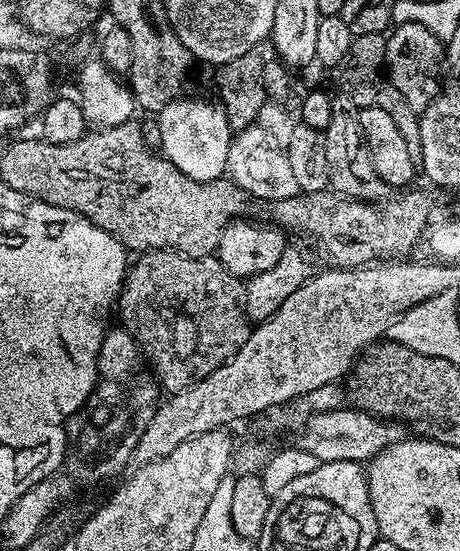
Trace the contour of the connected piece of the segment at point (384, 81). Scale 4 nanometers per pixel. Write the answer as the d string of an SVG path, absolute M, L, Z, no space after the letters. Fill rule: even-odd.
M380 32L355 36L350 52L336 72L339 82L342 83L340 92L357 109L375 108L387 112L396 122L396 126L400 126L400 134L404 134L404 142L408 142L412 162L418 166L422 162L419 113L414 112L412 106L408 106L408 102L404 102L404 94L400 94L400 90L396 90L396 86L392 86L390 77L386 74L386 39L387 37Z

